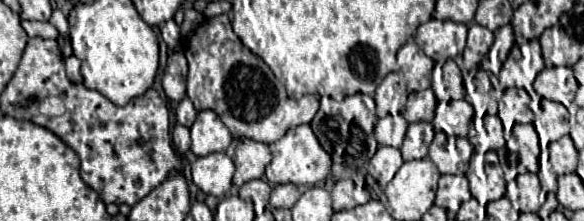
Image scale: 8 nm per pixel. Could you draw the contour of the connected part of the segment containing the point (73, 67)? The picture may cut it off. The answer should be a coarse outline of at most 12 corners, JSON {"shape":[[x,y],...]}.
{"shape":[[66,59],[66,75],[72,83],[82,83],[80,61]]}

